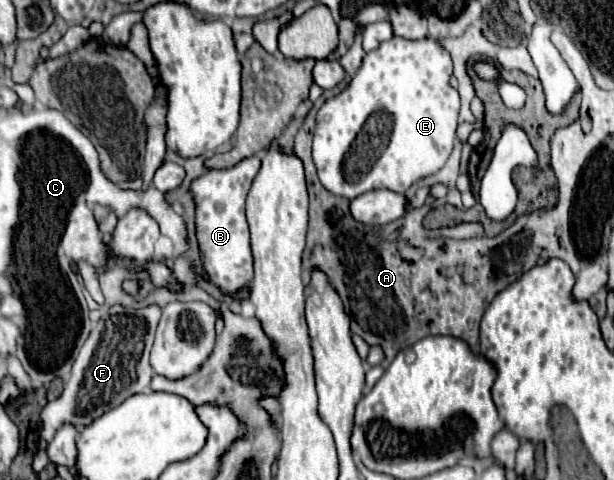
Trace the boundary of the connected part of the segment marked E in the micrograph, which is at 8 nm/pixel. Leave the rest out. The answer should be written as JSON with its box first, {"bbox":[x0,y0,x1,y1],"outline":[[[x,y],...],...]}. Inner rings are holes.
{"bbox":[312,36,460,200],"outline":[[[394,36],[376,50],[368,52],[352,84],[338,96],[326,100],[318,110],[312,156],[322,186],[332,194],[354,200],[356,196],[376,188],[406,192],[420,178],[436,174],[452,152],[458,126],[460,98],[448,82],[450,76],[450,54],[440,46],[438,40],[430,36],[424,40],[406,40]]]}

